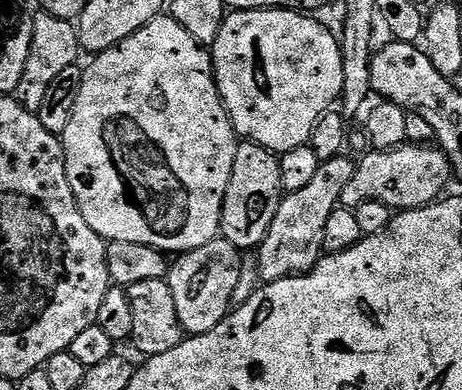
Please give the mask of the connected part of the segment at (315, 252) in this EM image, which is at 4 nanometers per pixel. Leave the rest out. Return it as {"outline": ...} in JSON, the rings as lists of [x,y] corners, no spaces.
{"outline":[[[340,154],[320,163],[316,176],[305,186],[305,190],[286,193],[279,203],[277,214],[257,249],[259,278],[263,284],[272,284],[286,276],[298,276],[307,272],[321,258],[321,245],[325,221],[339,207],[341,190],[353,178],[356,161],[347,154]]]}

